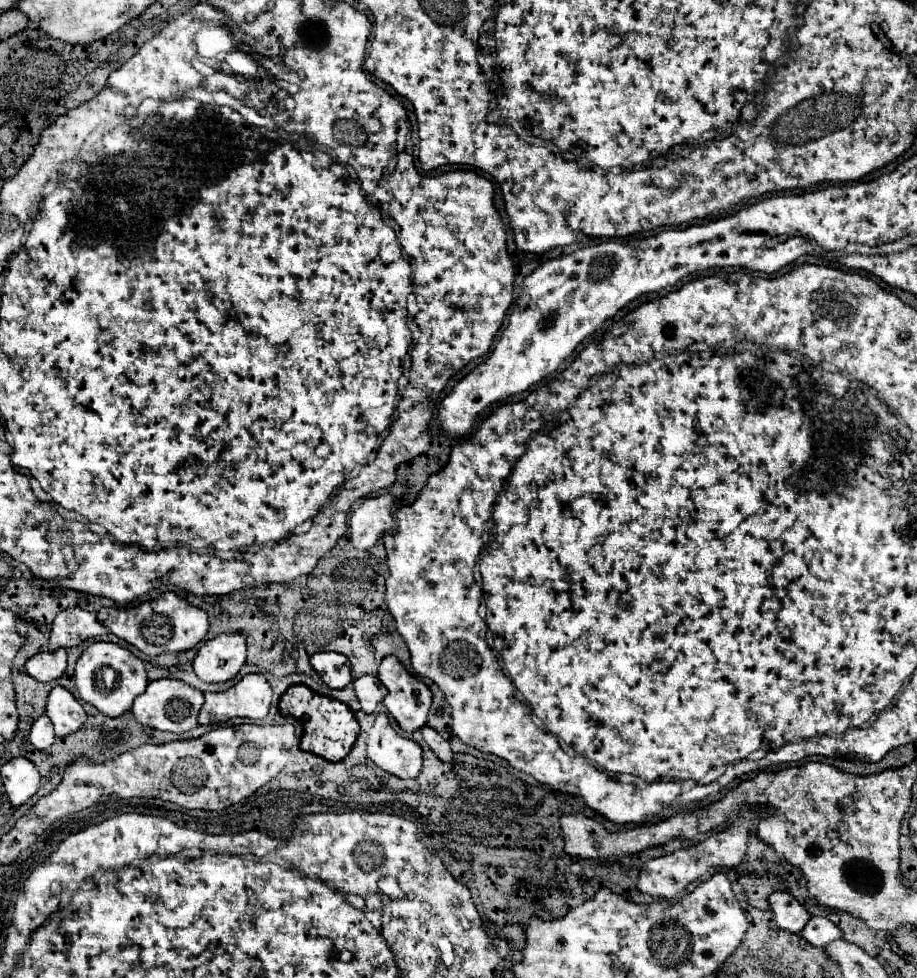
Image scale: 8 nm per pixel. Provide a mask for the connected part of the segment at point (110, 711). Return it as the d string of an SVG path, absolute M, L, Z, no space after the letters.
M94 642L82 652L82 656L76 662L74 682L80 698L106 716L120 716L126 710L130 710L134 698L140 696L148 686L142 660L134 656L128 648L112 642Z

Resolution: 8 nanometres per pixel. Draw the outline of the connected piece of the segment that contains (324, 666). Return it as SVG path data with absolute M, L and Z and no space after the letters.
M318 652L310 658L310 664L320 674L324 684L328 684L328 688L346 688L354 680L350 662L344 654Z

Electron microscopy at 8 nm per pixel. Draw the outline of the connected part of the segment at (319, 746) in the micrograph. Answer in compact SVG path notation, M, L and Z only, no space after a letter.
M294 684L284 692L284 696L280 700L280 712L284 716L292 716L292 718L302 722L304 734L302 734L300 748L306 752L314 752L314 754L318 754L330 762L342 760L350 752L350 748L352 748L352 744L360 732L360 726L358 726L354 714L350 712L350 708L346 704L342 704L334 698L316 694L304 684Z

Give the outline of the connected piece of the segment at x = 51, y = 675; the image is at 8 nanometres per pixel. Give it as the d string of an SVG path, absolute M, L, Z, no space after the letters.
M60 648L54 652L36 654L26 662L26 672L38 682L52 682L60 678L64 670L66 670L66 652Z

